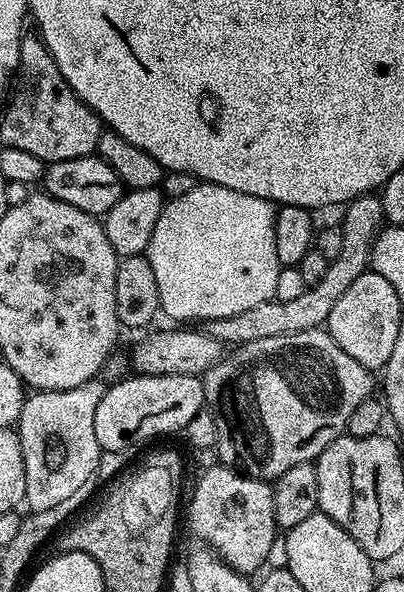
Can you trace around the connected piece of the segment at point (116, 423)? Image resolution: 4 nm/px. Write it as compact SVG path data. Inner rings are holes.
M131 374L118 382L112 383L101 402L97 402L97 414L93 414L93 430L97 430L97 442L104 453L119 452L130 444L143 444L154 436L167 436L170 432L182 433L186 429L189 418L197 414L197 410L205 407L203 382L198 376L185 374L165 374L164 376L145 376Z

